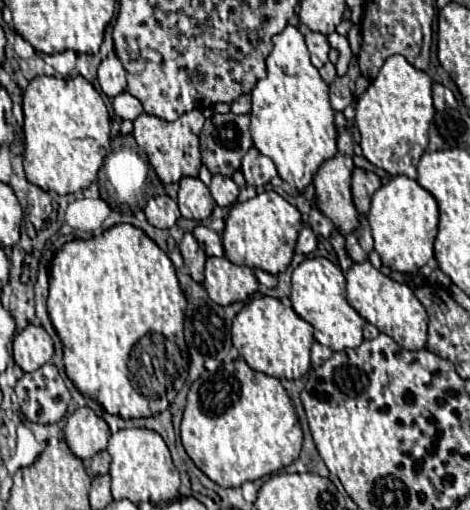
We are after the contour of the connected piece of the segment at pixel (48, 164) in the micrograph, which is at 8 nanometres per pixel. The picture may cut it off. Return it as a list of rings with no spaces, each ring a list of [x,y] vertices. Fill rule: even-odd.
[[[80,74],[76,76],[68,76],[68,78],[60,78],[60,76],[36,76],[30,80],[26,92],[24,92],[24,136],[26,136],[26,150],[24,150],[24,170],[26,176],[32,184],[38,184],[42,190],[52,190],[56,194],[72,194],[72,192],[80,192],[84,188],[88,188],[94,180],[96,174],[104,162],[104,156],[110,148],[110,116],[108,116],[108,108],[102,100],[102,96],[96,92],[96,88]]]

